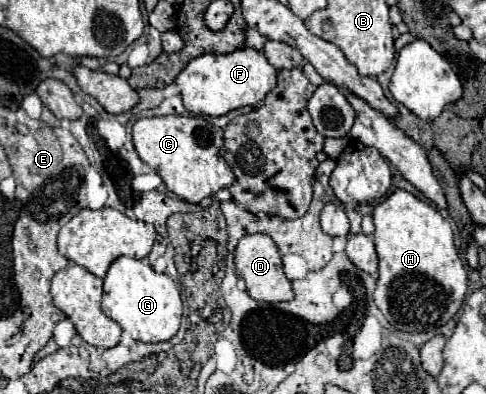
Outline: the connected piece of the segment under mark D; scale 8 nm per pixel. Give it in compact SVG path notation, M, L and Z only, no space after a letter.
M245 235L237 249L235 249L235 267L239 277L247 283L247 293L255 301L265 301L265 303L281 303L281 301L291 301L293 299L293 289L291 281L283 273L283 263L277 245L269 235Z

